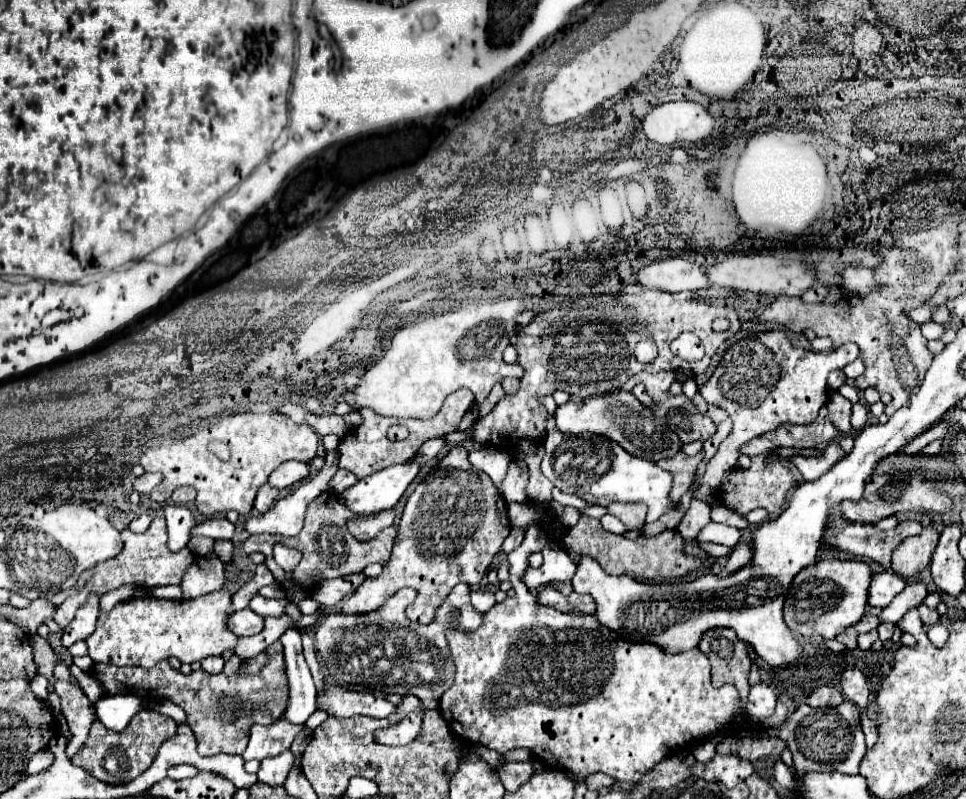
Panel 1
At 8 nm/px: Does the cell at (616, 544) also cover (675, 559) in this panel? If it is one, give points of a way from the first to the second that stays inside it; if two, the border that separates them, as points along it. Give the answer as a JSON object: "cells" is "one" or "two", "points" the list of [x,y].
{"cells":"one","points":[[646,558]]}

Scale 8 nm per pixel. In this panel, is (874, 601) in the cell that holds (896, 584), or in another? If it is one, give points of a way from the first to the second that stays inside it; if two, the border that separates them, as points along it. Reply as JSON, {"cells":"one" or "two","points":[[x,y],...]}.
{"cells":"one","points":[[884,600]]}

